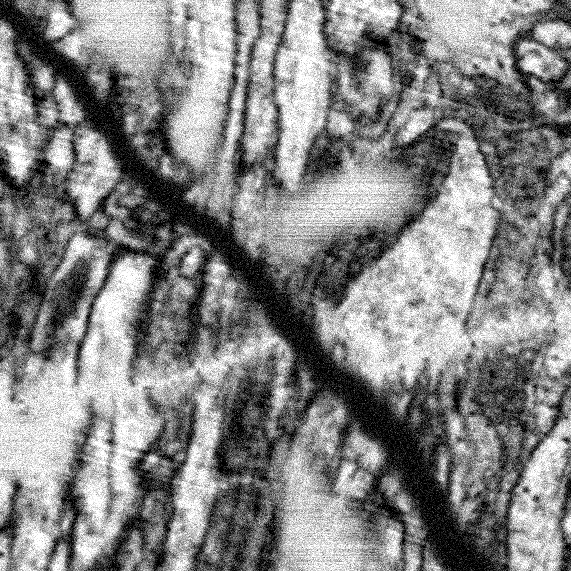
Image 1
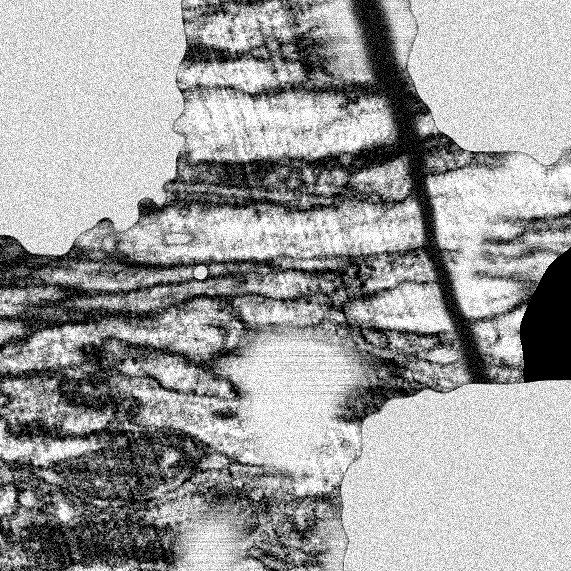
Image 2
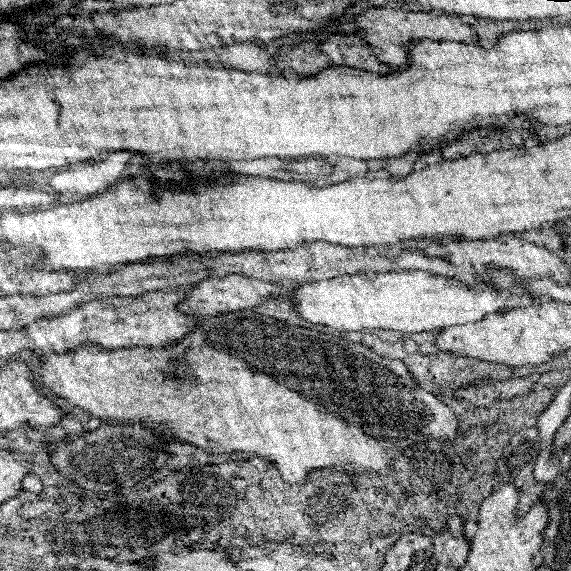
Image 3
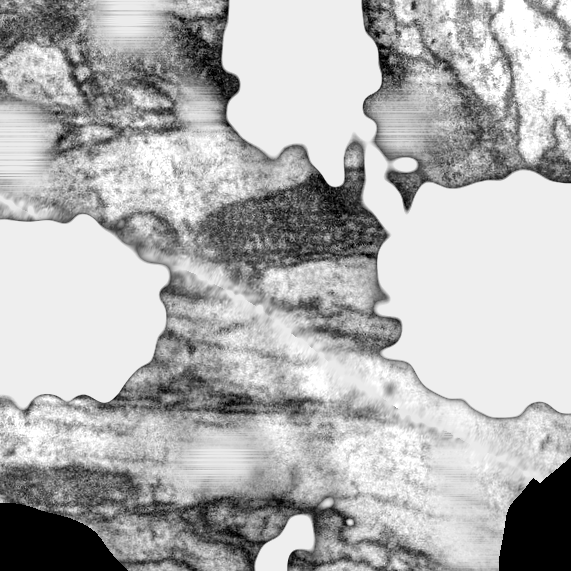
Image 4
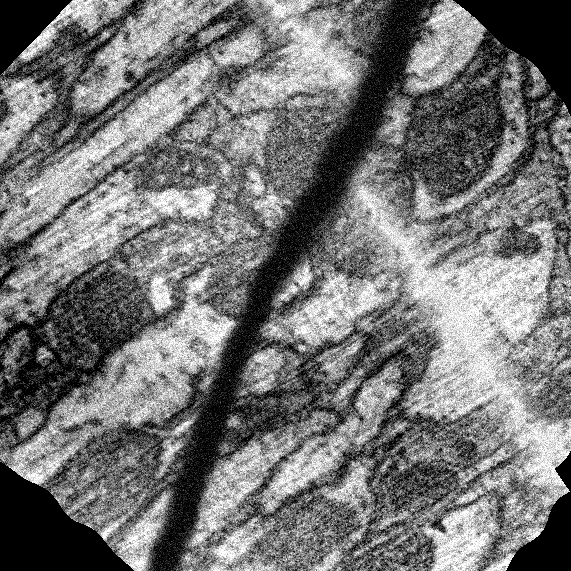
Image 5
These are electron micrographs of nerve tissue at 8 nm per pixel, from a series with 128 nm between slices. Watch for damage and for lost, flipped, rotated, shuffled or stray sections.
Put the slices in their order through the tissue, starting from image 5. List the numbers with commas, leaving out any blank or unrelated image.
5, 1, 2, 3, 4

